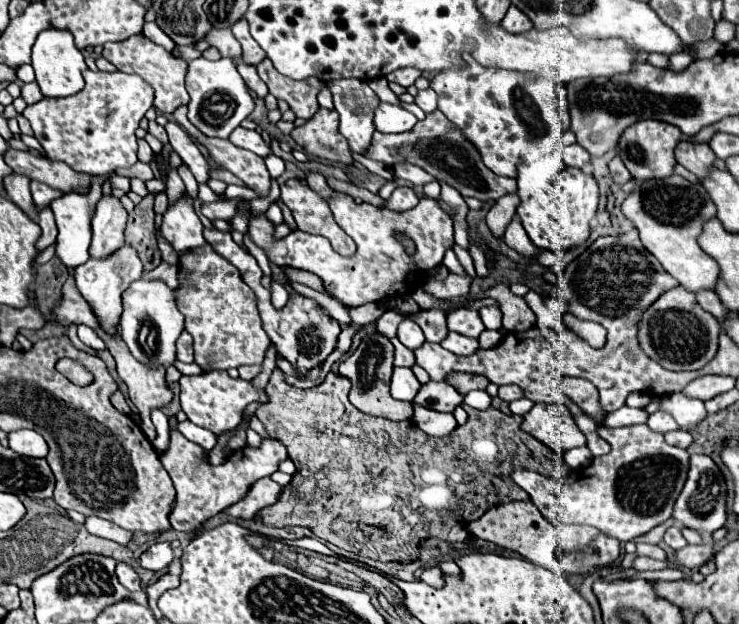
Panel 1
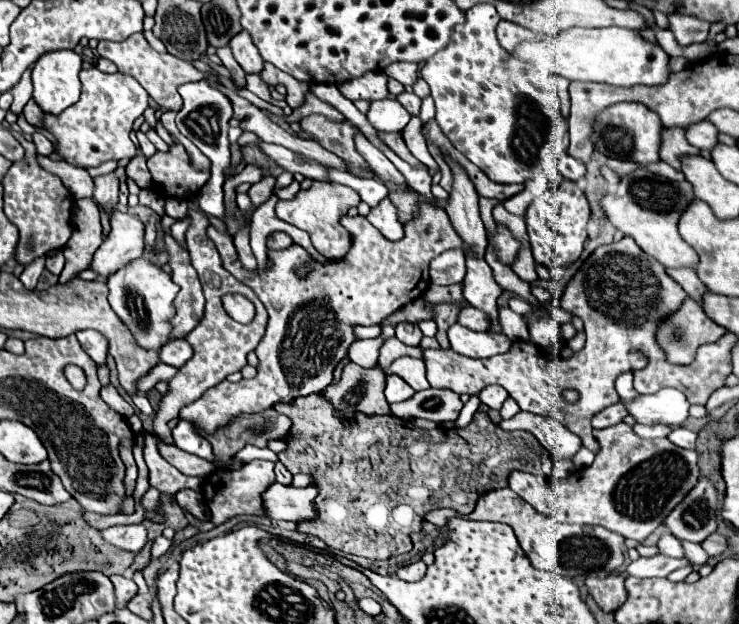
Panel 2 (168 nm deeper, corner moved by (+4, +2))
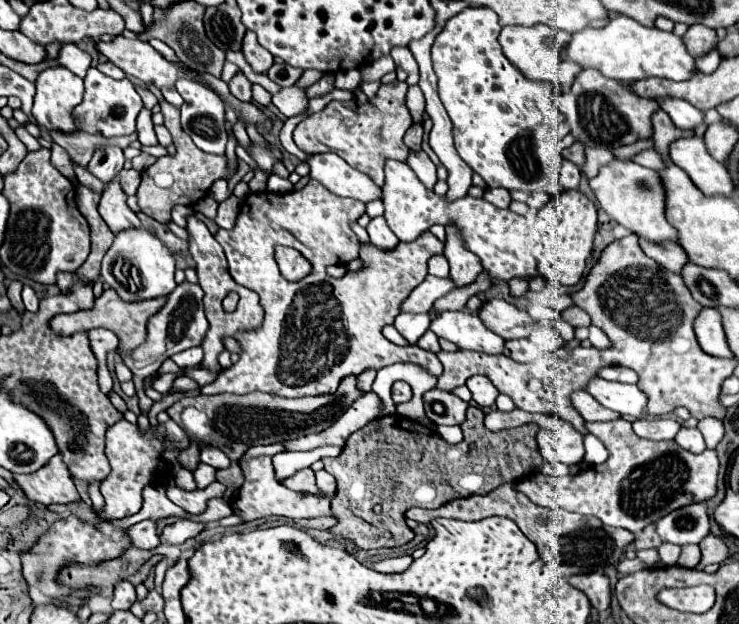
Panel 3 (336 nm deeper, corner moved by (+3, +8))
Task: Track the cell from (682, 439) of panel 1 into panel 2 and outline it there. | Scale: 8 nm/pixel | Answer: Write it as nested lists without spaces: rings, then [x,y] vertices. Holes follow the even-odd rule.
[[[674,428],[668,436],[668,440],[680,448],[696,448],[696,438],[698,434],[688,428]]]

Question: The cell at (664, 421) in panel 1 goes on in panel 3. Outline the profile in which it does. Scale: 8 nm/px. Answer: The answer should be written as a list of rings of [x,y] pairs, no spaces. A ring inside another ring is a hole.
[[[639,418],[633,422],[633,430],[649,440],[673,440],[679,428],[679,422],[671,418]]]

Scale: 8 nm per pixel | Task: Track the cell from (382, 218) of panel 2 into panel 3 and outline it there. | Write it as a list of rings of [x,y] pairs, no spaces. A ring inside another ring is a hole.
[[[375,216],[369,226],[367,226],[367,232],[369,232],[369,238],[375,246],[383,248],[383,250],[389,250],[389,248],[395,248],[399,244],[399,238],[391,232],[391,228],[387,228],[387,220],[383,220],[383,216]]]

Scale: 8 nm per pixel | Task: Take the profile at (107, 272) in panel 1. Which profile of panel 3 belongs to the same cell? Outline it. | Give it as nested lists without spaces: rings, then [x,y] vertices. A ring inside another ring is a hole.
[[[117,180],[109,182],[103,190],[103,194],[101,194],[99,214],[107,222],[107,226],[111,228],[113,234],[123,232],[127,228],[141,228],[141,222],[139,222],[137,214],[127,206],[125,200],[127,200],[127,196],[121,190]]]

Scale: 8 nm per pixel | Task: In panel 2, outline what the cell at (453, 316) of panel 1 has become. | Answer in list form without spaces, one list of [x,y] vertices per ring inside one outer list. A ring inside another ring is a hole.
[[[468,306],[468,308],[462,308],[460,310],[460,316],[458,316],[458,322],[470,330],[490,330],[490,318],[486,312],[474,308],[474,306]]]

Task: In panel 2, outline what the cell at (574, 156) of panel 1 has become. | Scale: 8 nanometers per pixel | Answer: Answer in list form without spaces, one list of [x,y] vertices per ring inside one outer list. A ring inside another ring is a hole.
[[[562,154],[558,160],[558,170],[562,174],[562,178],[578,182],[582,180],[582,176],[586,174],[586,166],[582,162],[578,162],[576,158],[570,158],[568,154]]]

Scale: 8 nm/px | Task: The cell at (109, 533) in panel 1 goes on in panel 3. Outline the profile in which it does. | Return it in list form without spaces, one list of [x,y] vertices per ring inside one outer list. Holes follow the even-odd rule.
[[[143,520],[131,528],[127,528],[127,536],[137,548],[155,548],[159,546],[159,534],[157,534],[157,524],[153,520]]]

